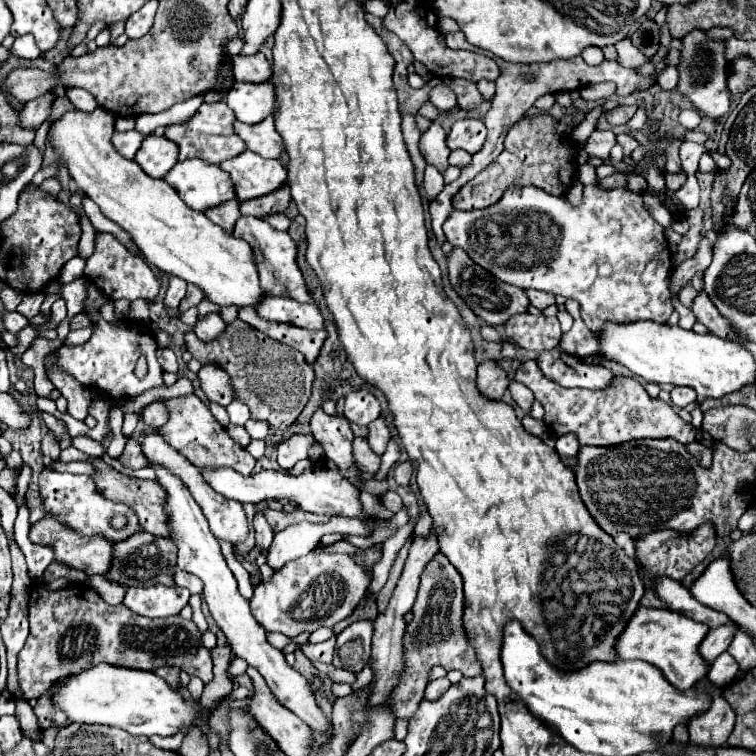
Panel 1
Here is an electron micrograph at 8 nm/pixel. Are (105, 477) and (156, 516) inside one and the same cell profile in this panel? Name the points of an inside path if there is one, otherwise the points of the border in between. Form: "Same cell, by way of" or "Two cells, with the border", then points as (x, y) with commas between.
Same cell, by way of (157, 512)

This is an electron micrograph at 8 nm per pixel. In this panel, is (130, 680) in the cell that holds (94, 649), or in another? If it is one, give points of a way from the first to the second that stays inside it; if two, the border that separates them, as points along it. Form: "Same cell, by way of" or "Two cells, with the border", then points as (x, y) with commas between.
Two cells, with the border (53, 689), (54, 685), (57, 685), (61, 680), (79, 675), (81, 672), (104, 663), (109, 663), (109, 666), (155, 672)

